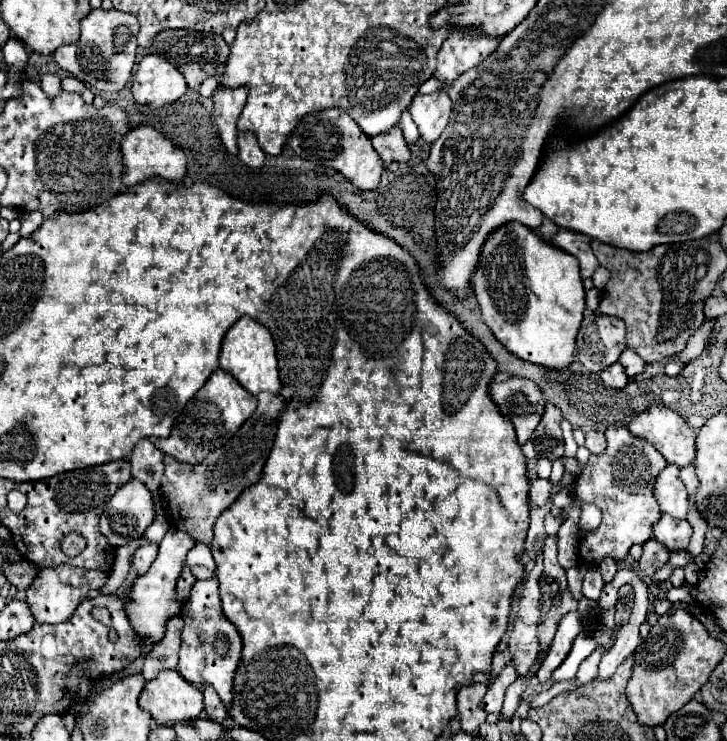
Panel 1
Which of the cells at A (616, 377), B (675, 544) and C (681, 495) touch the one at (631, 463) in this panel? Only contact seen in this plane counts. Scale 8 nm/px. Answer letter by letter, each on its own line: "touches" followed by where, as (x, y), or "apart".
A: apart
B: touches (653, 524)
C: touches (653, 489)

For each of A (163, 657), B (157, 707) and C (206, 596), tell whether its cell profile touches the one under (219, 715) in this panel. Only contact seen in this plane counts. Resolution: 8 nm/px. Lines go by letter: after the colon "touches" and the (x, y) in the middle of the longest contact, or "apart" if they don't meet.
A: apart
B: touches (202, 697)
C: touches (216, 692)

